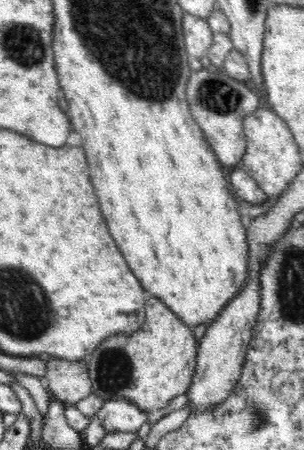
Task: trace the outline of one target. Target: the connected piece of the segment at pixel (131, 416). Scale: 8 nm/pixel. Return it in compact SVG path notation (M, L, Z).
M128 399L103 401L97 418L106 433L135 433L147 423L147 412Z

